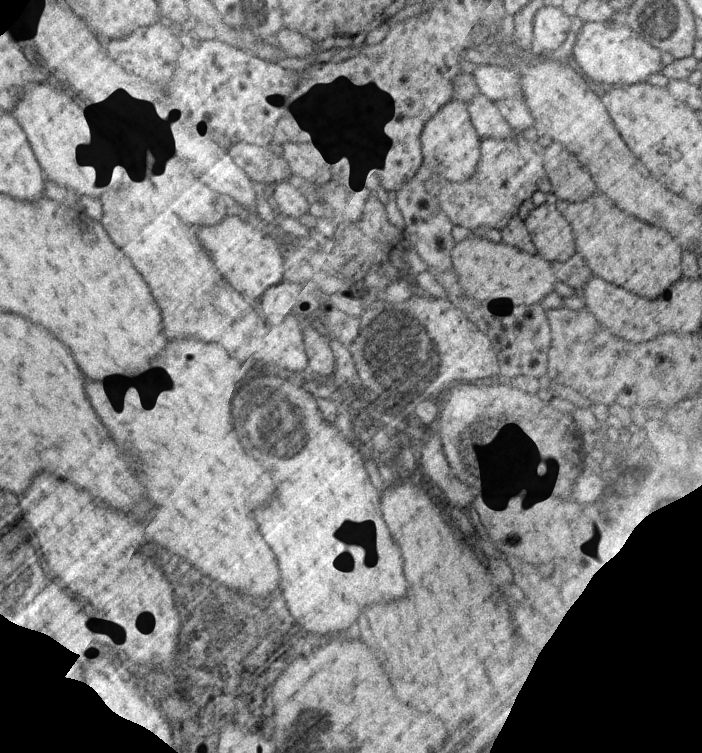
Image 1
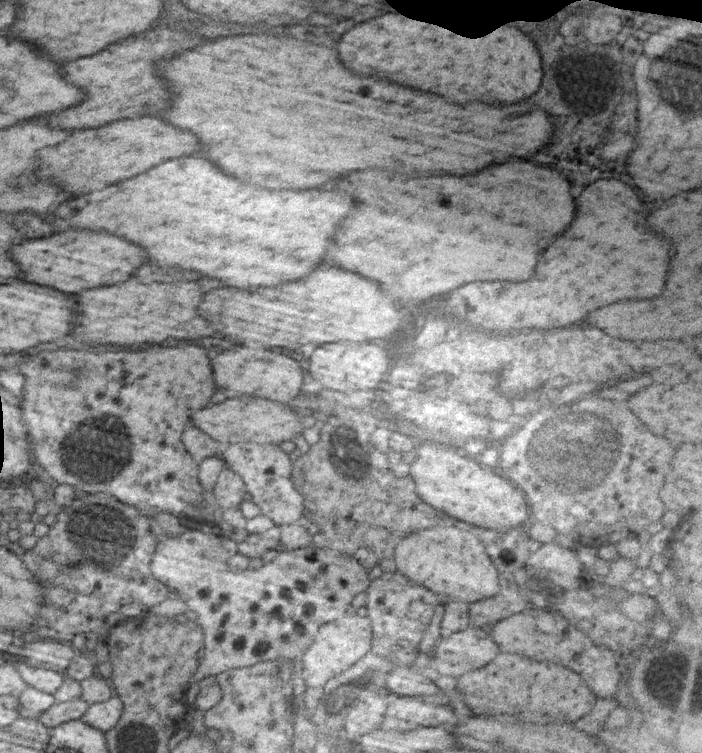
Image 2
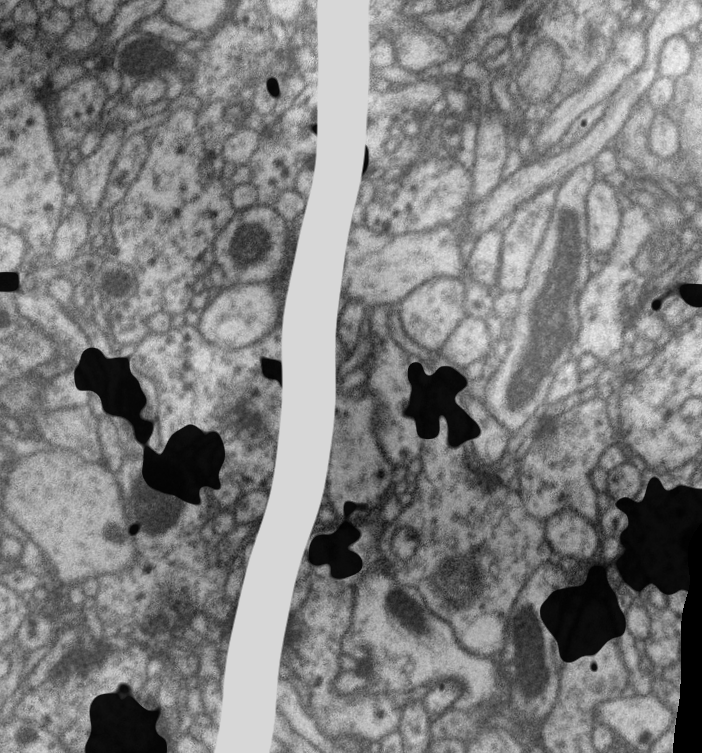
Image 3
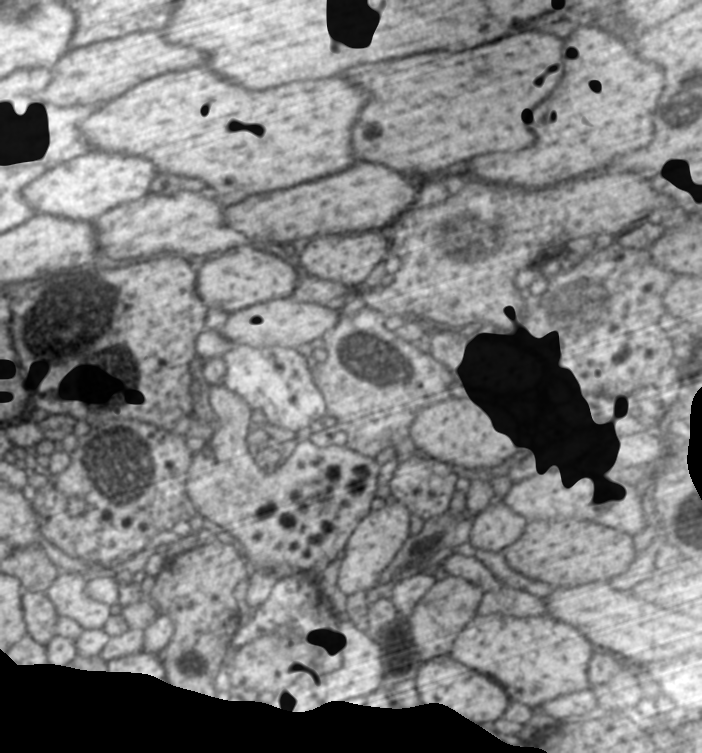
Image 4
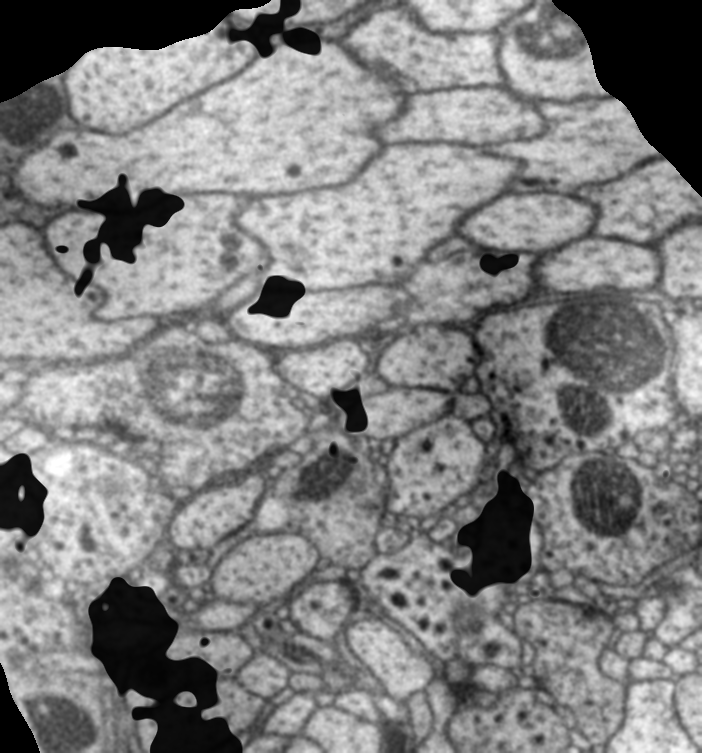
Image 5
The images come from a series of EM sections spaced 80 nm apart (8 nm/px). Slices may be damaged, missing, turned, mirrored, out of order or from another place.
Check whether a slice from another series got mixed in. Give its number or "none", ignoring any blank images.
3

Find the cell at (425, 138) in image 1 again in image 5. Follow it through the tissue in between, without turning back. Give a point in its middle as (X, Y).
(401, 670)

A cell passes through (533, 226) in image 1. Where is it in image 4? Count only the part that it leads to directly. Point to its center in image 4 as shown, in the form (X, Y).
(497, 528)

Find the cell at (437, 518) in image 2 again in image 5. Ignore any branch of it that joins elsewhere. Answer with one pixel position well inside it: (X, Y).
(315, 499)

